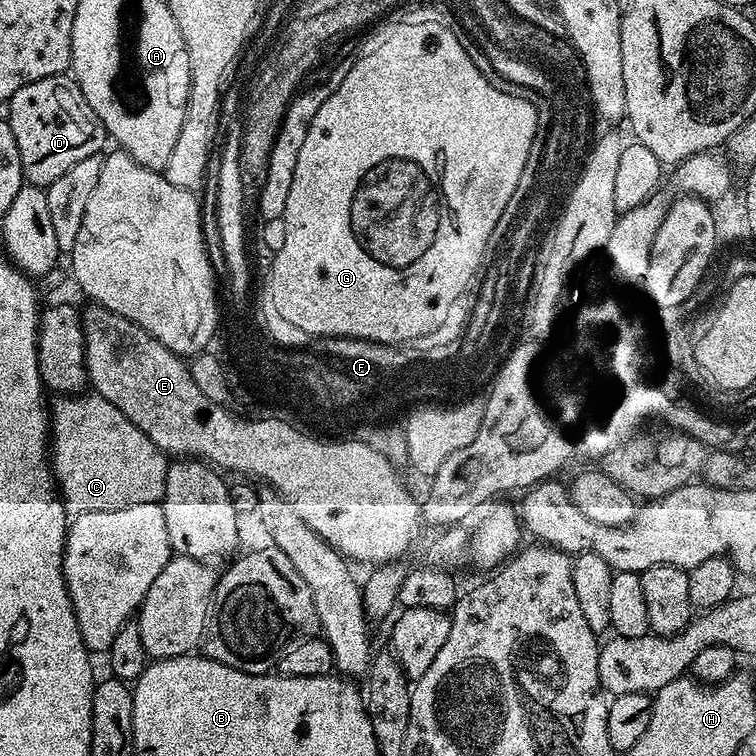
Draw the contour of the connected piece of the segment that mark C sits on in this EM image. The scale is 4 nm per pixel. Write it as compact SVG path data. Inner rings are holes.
M64 394L53 399L56 401L51 401L50 404L50 463L65 508L68 509L69 513L75 514L77 512L97 512L98 510L122 510L126 506L138 506L142 502L160 503L164 499L164 487L166 486L166 474L169 465L165 453L156 448L154 442L150 442L150 438L146 438L146 434L142 434L142 430L138 430L138 426L134 426L134 422L130 422L130 418L126 418L126 414L122 414L122 410L118 410L110 402L106 402L106 398L95 394L84 395Z

